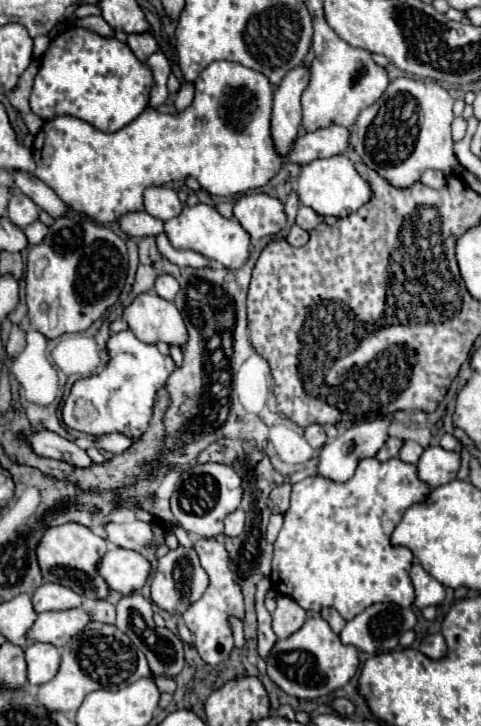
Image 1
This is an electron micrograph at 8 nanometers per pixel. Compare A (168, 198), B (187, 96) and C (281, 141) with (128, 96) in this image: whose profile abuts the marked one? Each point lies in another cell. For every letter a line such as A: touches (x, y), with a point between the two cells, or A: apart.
A: apart
B: apart
C: apart

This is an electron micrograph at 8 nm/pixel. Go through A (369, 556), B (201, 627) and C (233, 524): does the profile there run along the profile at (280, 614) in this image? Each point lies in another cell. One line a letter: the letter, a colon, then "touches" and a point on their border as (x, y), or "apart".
A: touches (295, 601)
B: apart
C: apart

